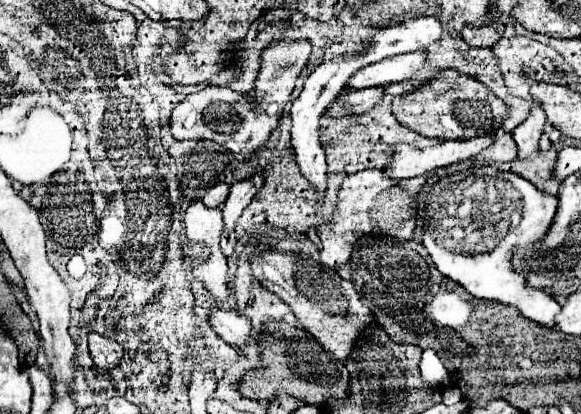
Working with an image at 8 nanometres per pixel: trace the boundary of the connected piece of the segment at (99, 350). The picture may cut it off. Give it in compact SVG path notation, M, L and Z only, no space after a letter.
M89 333L89 351L99 369L117 367L125 353L123 347L115 339L109 339L109 337L103 337L97 333Z

